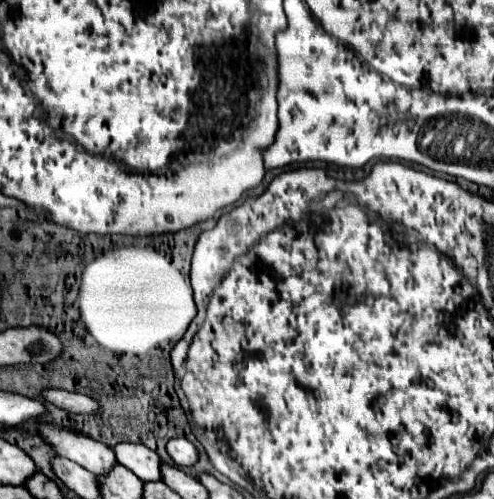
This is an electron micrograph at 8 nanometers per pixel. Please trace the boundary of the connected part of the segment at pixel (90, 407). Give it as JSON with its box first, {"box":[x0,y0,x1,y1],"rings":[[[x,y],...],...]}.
{"box":[42,389,98,413],"rings":[[[44,389],[42,397],[48,403],[54,403],[56,407],[64,409],[64,411],[72,411],[72,413],[94,413],[98,403],[86,395],[80,393],[70,393],[64,389]]]}

